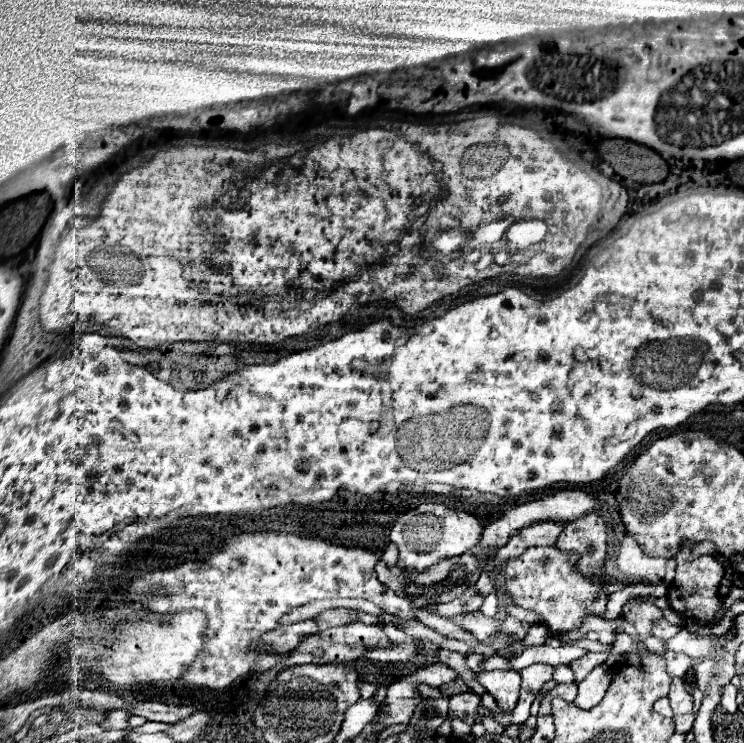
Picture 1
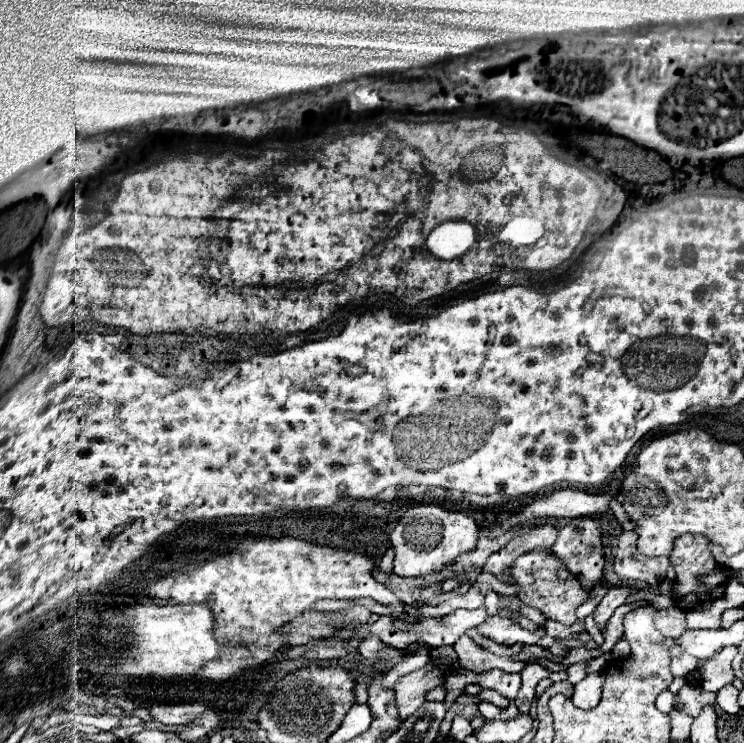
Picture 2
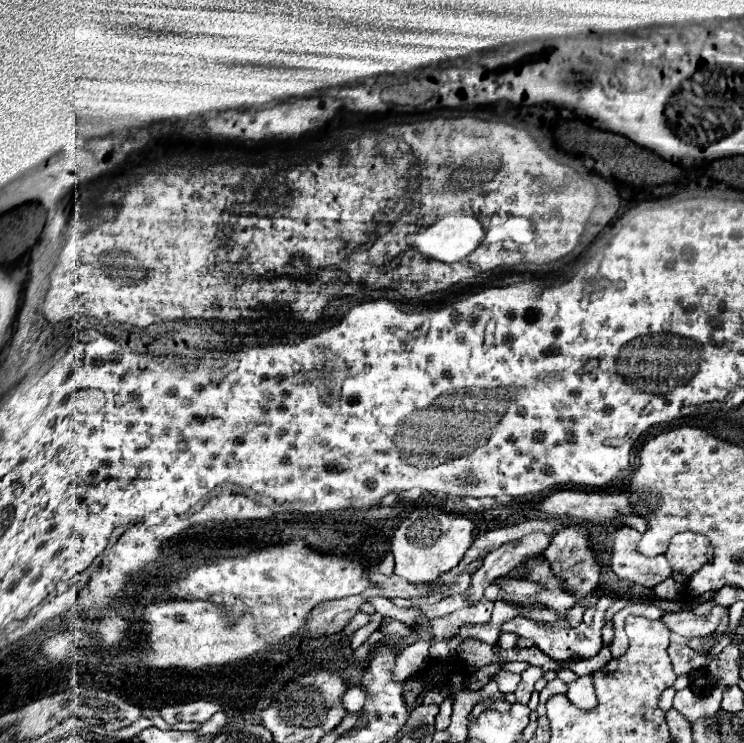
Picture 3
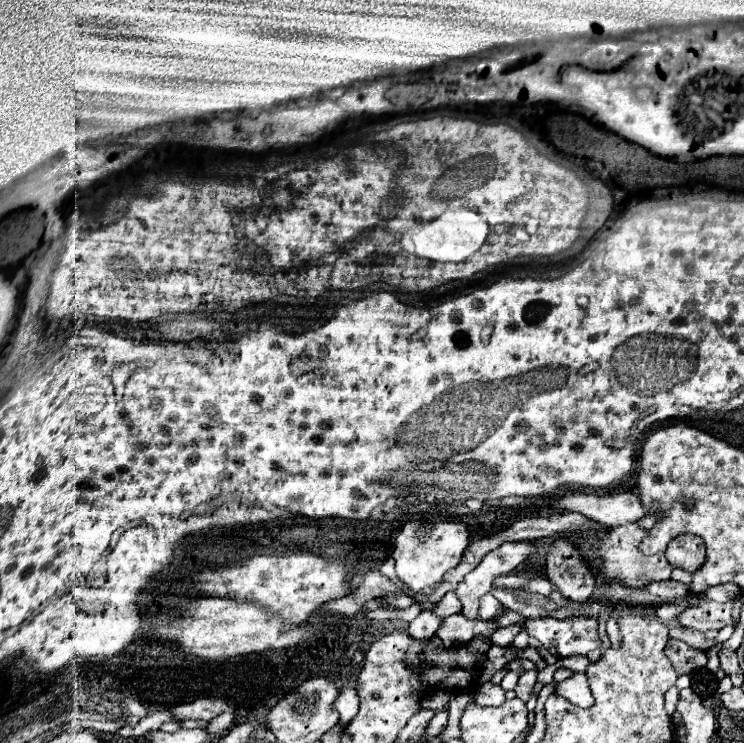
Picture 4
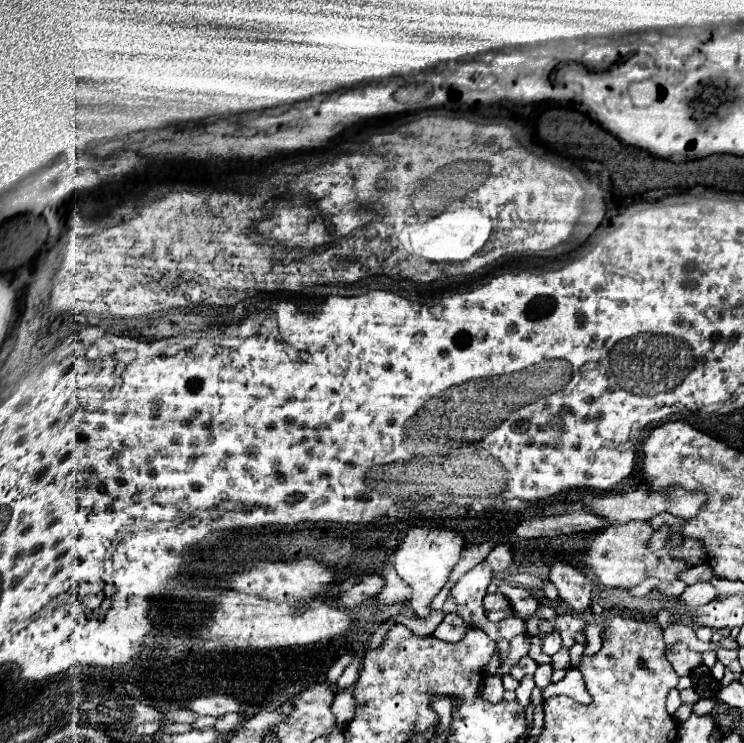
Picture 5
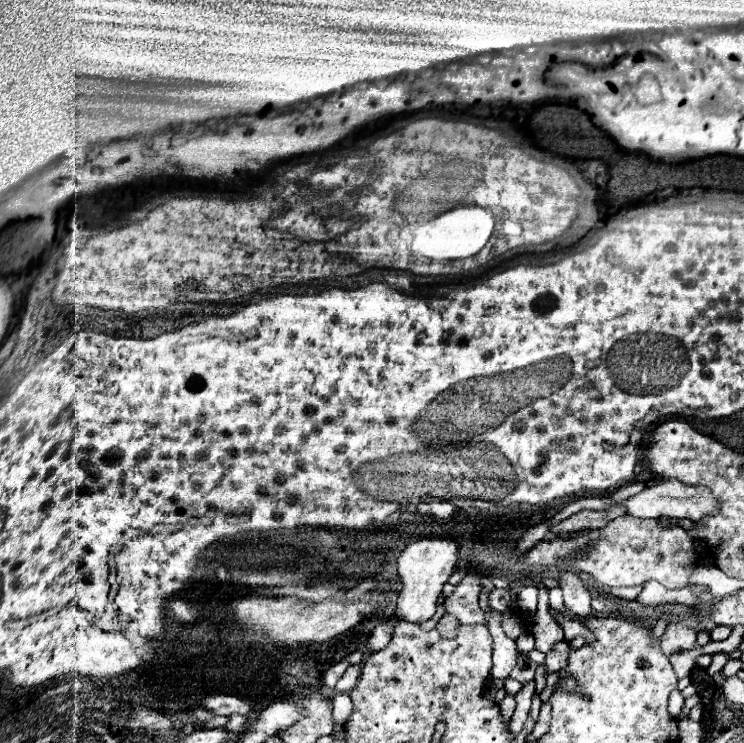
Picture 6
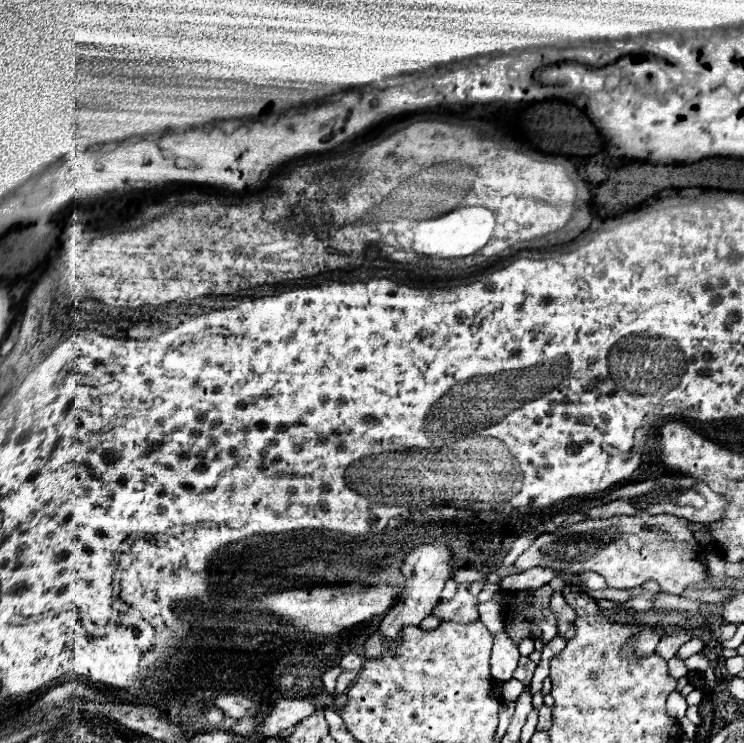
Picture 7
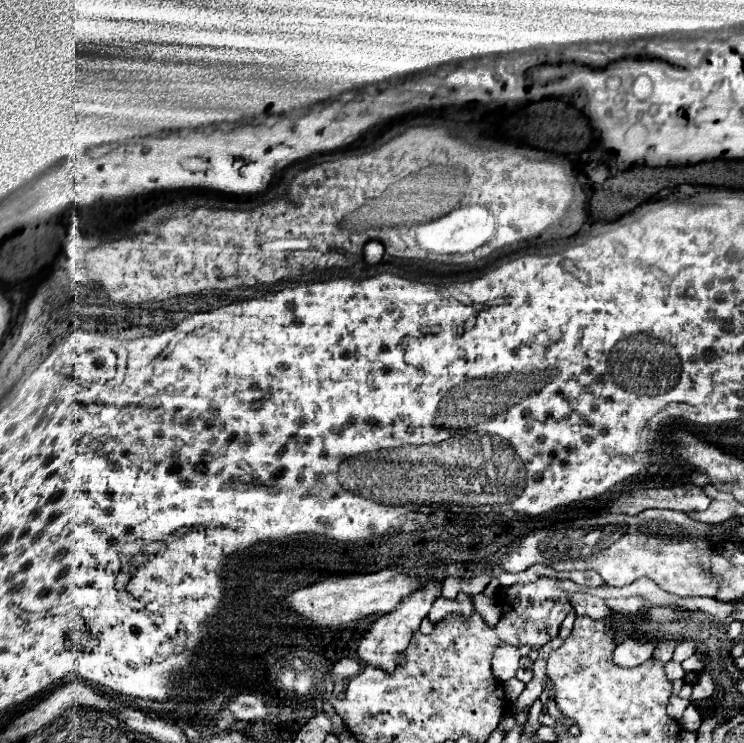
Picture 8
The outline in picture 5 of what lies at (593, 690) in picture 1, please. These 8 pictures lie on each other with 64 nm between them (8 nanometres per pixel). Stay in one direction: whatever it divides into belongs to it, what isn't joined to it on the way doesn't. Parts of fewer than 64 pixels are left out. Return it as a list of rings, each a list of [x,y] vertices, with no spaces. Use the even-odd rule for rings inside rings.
[[[568,668],[566,676],[558,684],[550,684],[550,686],[546,686],[542,690],[542,698],[544,700],[548,700],[552,696],[558,696],[558,694],[570,696],[570,698],[574,698],[576,702],[582,702],[582,704],[590,704],[592,702],[592,696],[586,692],[582,674],[576,668]]]

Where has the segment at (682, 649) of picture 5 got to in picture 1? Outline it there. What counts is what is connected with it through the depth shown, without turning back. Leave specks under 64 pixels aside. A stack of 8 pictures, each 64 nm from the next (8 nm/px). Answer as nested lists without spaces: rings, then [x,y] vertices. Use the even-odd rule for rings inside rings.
[[[668,650],[664,654],[664,658],[666,658],[666,664],[668,664],[666,670],[668,670],[670,676],[680,676],[682,678],[694,664],[694,660],[690,656],[680,654],[680,652],[672,652],[672,650]]]

